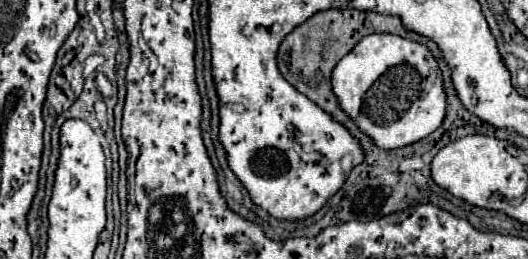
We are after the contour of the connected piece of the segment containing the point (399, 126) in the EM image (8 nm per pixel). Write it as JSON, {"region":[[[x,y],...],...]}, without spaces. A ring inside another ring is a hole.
{"region":[[[364,36],[332,70],[338,106],[378,148],[398,150],[432,134],[446,116],[442,74],[426,46],[400,36]]]}

